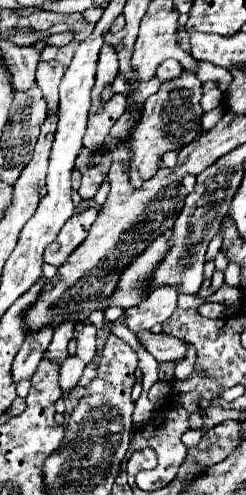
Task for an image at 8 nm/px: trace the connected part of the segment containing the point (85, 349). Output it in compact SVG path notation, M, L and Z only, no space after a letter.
M92 326L92 330L84 330L80 336L78 336L78 348L76 348L76 358L84 360L86 364L90 364L94 352L96 352L96 328Z

